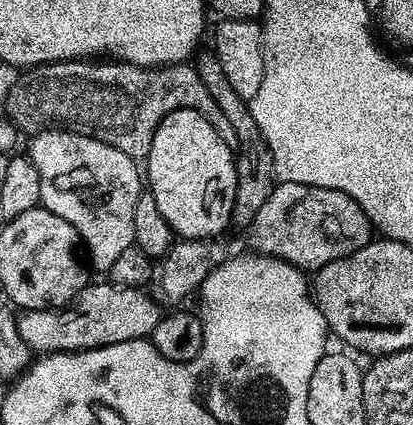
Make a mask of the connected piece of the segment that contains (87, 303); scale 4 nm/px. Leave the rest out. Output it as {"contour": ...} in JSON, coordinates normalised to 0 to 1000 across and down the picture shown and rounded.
{"contour":[[[247,659],[237,673],[208,671],[191,694],[196,729],[51,729],[41,744],[46,791],[92,835],[155,833],[169,824],[228,824],[232,814],[288,809],[329,795],[358,798],[395,746],[395,729],[349,680],[276,673]]]}

